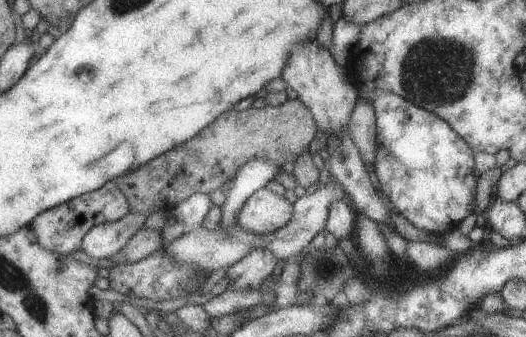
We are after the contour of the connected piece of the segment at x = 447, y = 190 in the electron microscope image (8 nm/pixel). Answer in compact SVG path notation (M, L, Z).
M378 90L373 95L372 106L375 112L377 144L373 179L380 192L388 197L398 214L420 230L444 235L456 229L464 217L473 214L476 206L474 188L477 178L473 173L474 152L470 145L466 144L439 116L412 104L406 98L400 98L393 92Z

